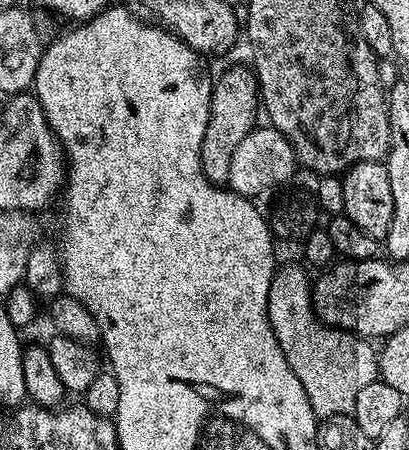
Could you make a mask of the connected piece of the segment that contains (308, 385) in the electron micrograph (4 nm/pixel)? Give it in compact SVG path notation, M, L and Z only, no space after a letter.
M279 266L275 270L274 280L268 289L270 324L292 373L296 373L296 377L300 377L300 385L304 385L304 393L312 405L315 416L323 420L333 415L353 415L356 396L359 395L360 389L364 389L364 385L372 385L378 379L378 356L375 348L370 348L366 344L369 342L363 336L355 335L353 331L340 331L338 327L327 327L315 315L312 279L311 276L306 276L307 268L302 267Z

